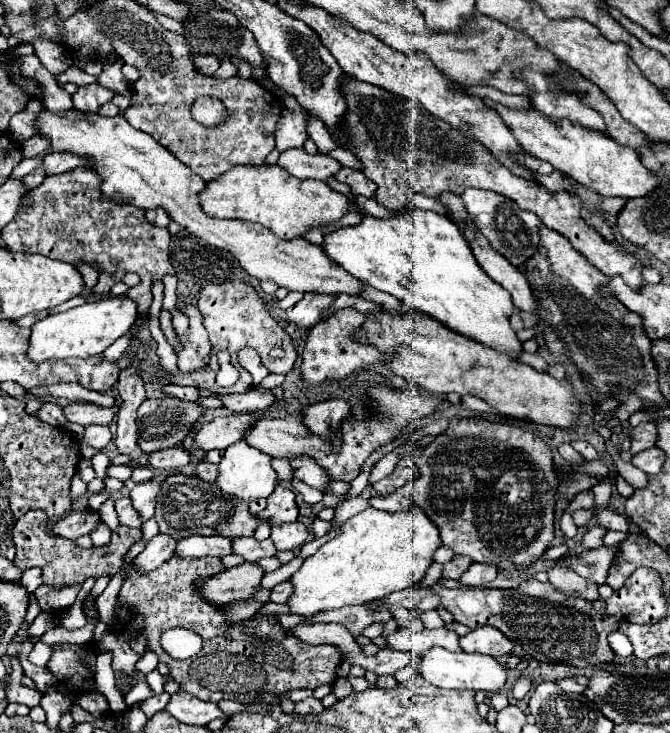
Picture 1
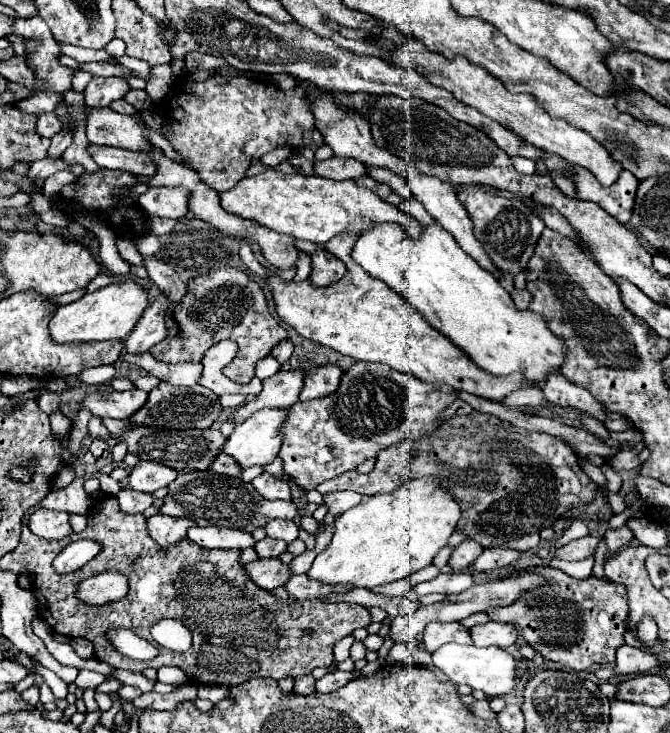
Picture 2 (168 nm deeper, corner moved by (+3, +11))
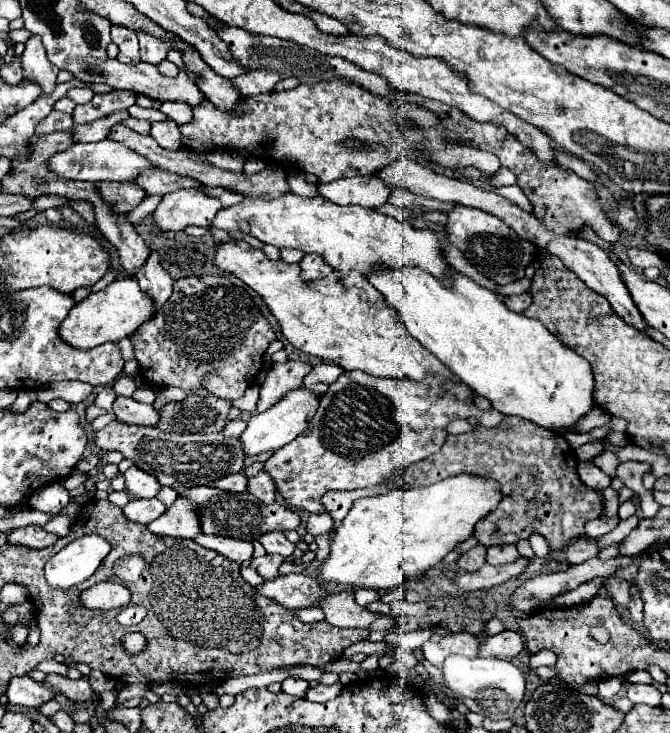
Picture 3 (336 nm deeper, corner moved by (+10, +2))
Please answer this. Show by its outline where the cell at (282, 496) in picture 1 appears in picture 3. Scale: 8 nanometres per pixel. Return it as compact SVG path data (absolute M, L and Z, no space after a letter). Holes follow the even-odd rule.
M260 471L256 477L248 479L248 491L252 495L256 495L262 503L274 503L276 485L274 485L272 477L266 471Z

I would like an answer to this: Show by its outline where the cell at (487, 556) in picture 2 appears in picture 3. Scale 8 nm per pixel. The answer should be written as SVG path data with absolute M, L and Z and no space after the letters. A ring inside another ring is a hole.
M496 545L496 547L488 547L486 561L490 565L506 565L506 563L512 563L516 555L518 555L516 545Z

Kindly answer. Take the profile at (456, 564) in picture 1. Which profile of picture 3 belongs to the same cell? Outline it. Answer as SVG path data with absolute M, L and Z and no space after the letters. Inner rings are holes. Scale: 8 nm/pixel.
M476 545L472 551L464 553L458 559L458 567L464 571L476 571L486 563L486 547L484 545Z

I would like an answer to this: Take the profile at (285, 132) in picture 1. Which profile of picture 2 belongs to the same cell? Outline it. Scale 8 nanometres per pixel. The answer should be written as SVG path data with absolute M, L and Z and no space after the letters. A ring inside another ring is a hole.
M287 144L287 148L285 146L279 146L279 148L275 148L275 150L271 150L271 152L267 152L263 158L261 158L261 162L265 164L265 166L277 166L277 164L281 164L281 162L285 162L289 156L291 156L291 152L293 152L293 148Z

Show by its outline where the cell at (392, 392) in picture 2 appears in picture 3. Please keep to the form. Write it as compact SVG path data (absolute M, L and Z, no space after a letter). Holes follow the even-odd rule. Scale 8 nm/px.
M344 371L344 373L328 387L328 391L320 397L320 407L318 407L316 415L312 417L308 429L306 429L304 433L300 433L300 435L298 435L294 441L290 441L288 445L284 445L282 449L278 449L278 451L264 463L264 469L266 469L268 473L272 473L272 479L274 479L278 491L282 493L282 497L286 499L288 505L292 505L292 507L296 507L296 509L310 511L310 513L320 513L320 511L322 511L320 499L322 499L324 493L328 493L328 491L352 491L352 489L360 489L360 487L372 487L372 485L378 485L378 483L382 483L382 481L390 481L390 479L394 479L396 475L400 475L406 467L410 467L412 463L418 463L418 461L422 461L422 459L426 459L426 457L438 453L440 447L442 447L444 441L446 441L446 435L448 435L446 425L448 425L450 421L476 417L476 421L478 421L480 425L484 425L484 427L496 427L496 425L504 419L504 415L498 413L498 411L494 411L494 409L488 409L488 411L478 409L478 407L472 403L472 395L474 395L474 393L472 393L472 389L470 389L468 385L464 385L464 383L460 383L460 381L454 381L454 379L444 381L444 377L424 377L424 381L408 381L408 379L404 379L404 377L390 377L390 379L388 379L388 377L372 377L372 375L364 373L364 371Z

